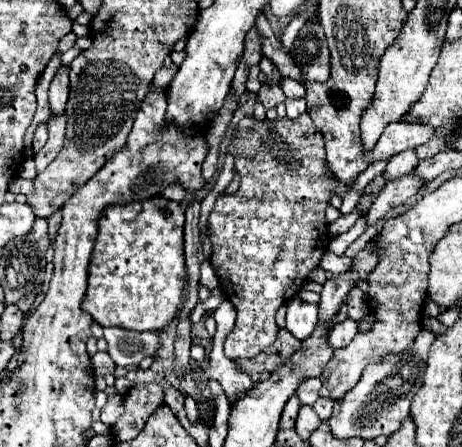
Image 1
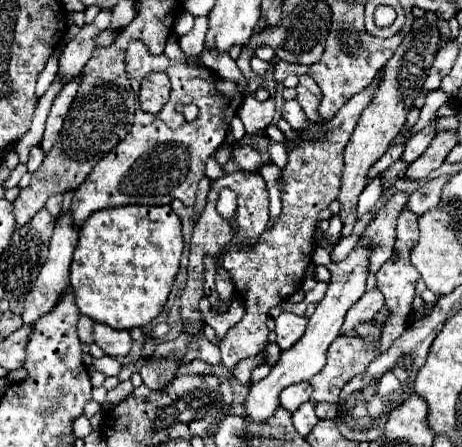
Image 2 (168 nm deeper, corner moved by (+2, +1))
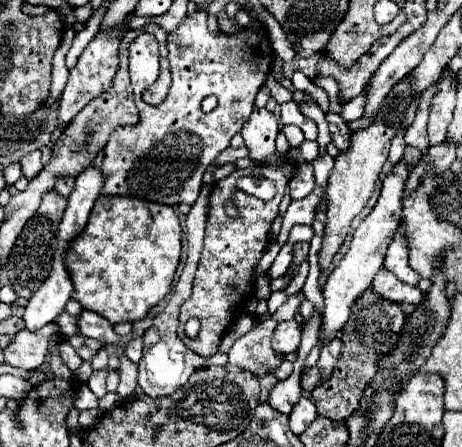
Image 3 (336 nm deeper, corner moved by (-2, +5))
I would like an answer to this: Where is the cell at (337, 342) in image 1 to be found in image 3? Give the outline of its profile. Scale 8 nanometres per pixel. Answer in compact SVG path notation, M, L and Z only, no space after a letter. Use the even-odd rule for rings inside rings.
M380 269L372 281L372 289L382 295L388 301L396 303L412 303L418 305L422 301L422 291L418 287L410 287L404 281L400 281L394 273L388 269Z

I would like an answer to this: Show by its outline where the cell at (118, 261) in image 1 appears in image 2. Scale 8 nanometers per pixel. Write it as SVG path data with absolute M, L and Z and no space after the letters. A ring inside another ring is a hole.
M126 205L92 213L80 229L80 241L70 265L70 285L74 287L80 313L114 329L134 329L148 325L162 313L162 307L172 291L176 273L180 269L182 247L182 221L170 205Z

